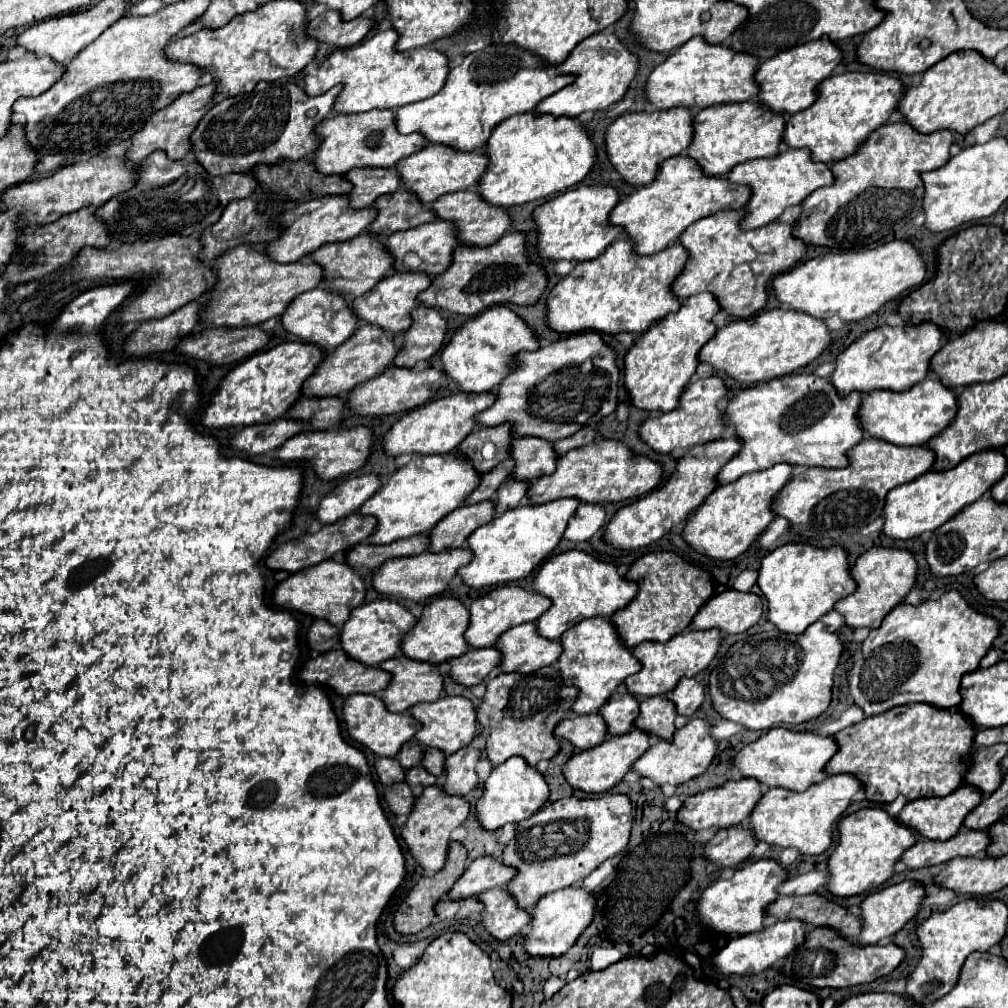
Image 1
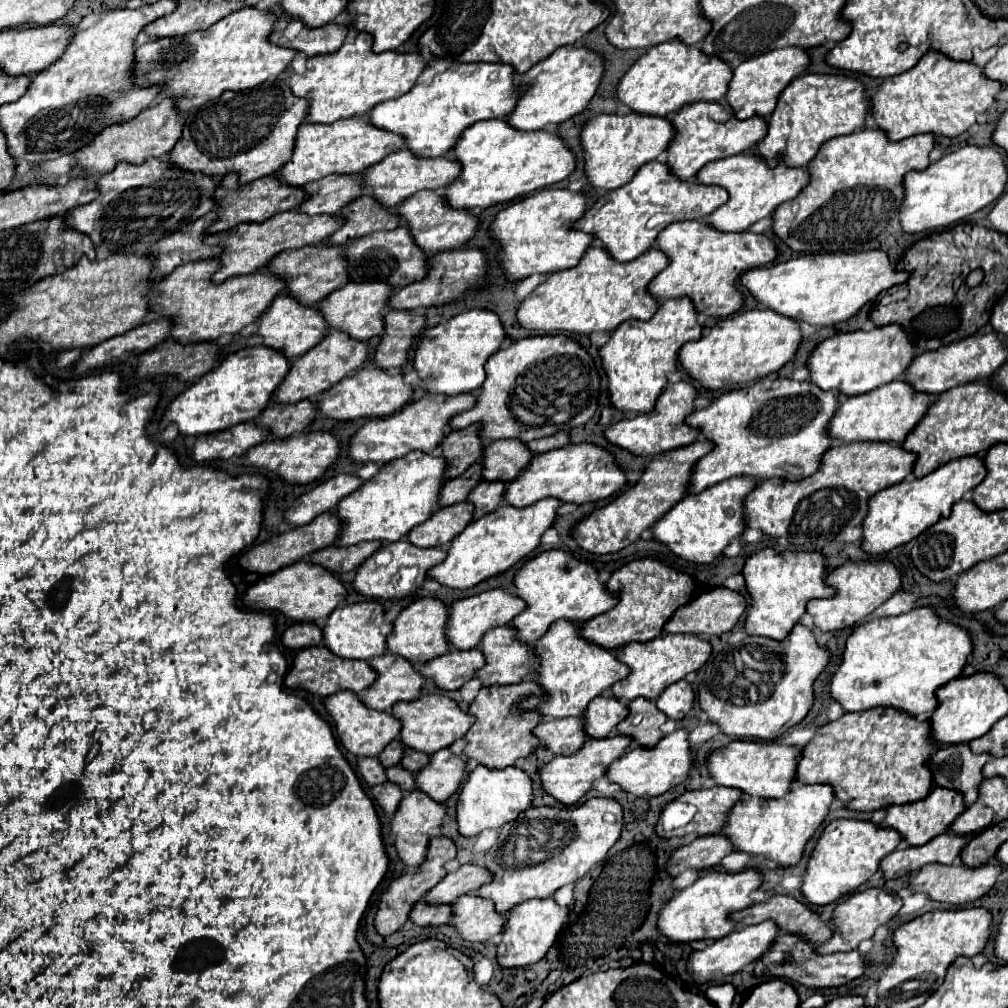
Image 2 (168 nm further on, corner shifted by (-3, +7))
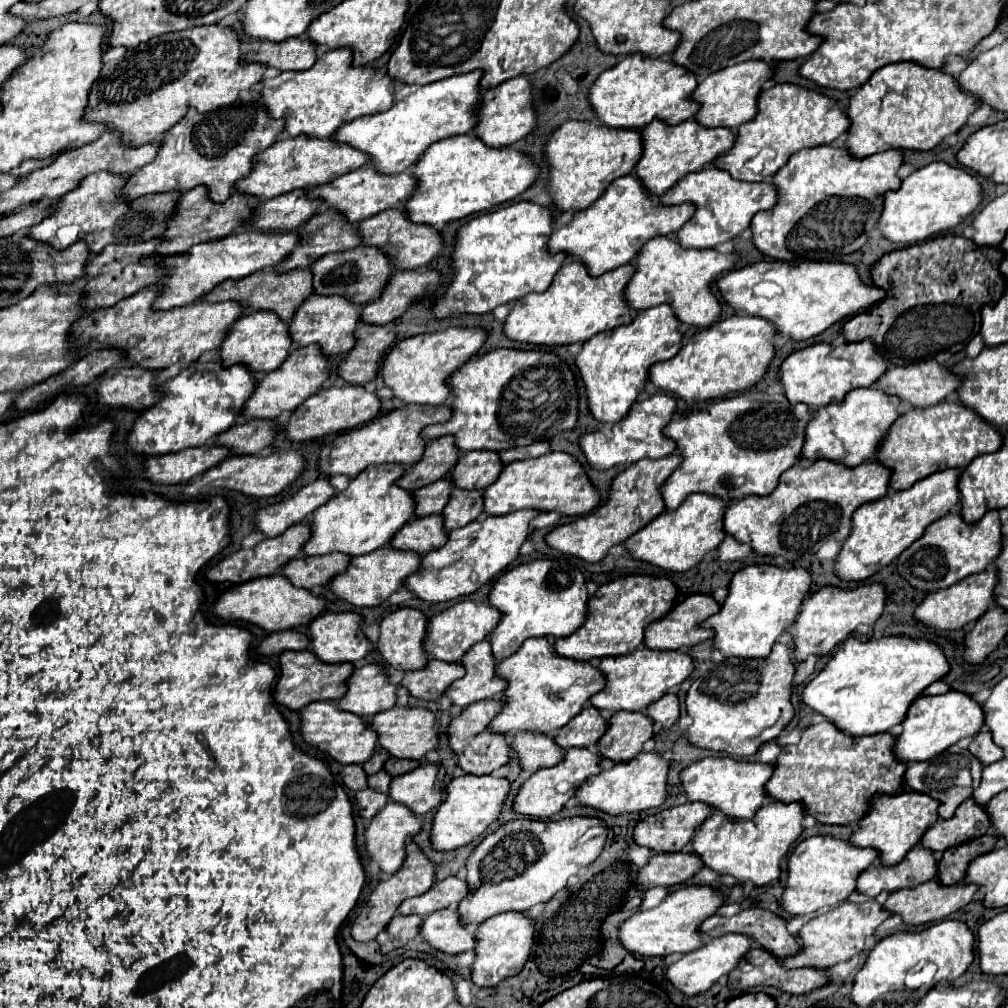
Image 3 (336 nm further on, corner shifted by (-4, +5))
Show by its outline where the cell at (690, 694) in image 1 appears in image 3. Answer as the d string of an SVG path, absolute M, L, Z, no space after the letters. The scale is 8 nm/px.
M667 693L655 703L647 707L647 717L653 719L653 723L659 723L663 729L669 729L677 717L679 717L679 699L675 693Z

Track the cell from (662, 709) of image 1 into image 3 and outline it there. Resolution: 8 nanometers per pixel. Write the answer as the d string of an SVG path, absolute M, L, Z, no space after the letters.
M617 711L607 723L605 735L599 739L599 755L611 761L629 761L641 753L643 745L653 737L653 721L645 713Z

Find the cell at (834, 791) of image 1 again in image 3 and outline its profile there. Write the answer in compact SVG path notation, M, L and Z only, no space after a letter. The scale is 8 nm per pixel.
M767 799L767 805L763 805L753 819L729 821L723 813L715 811L697 827L691 839L691 853L699 855L703 865L715 873L735 877L739 885L751 881L755 887L763 887L779 879L779 863L787 855L789 845L801 835L803 817L803 805L783 805L775 799Z

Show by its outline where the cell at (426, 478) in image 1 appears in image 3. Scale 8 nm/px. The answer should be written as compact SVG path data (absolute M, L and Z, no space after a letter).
M369 465L355 479L351 479L347 489L309 515L307 521L311 527L311 537L303 545L303 555L327 555L337 551L355 557L387 545L415 511L411 493L395 485L403 471L405 469L401 465Z

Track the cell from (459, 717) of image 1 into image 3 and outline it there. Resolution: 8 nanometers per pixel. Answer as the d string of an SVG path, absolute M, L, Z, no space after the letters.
M393 707L393 709L381 711L375 717L371 717L367 721L367 725L369 725L369 729L373 729L377 733L377 745L381 749L385 749L391 757L395 755L397 759L417 759L419 761L425 757L425 753L433 751L439 741L437 731L435 731L435 715L427 709Z

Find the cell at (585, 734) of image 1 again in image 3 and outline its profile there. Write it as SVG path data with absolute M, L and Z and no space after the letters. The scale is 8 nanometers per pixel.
M515 733L511 739L511 749L519 757L523 771L535 773L543 767L553 767L563 759L563 749L559 749L549 735L539 733Z

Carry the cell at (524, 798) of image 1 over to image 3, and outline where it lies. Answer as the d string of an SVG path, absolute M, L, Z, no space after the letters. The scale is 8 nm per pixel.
M463 775L447 785L447 795L441 801L435 817L433 817L433 827L431 827L431 847L435 851L453 851L461 845L471 843L475 837L479 837L493 821L497 821L499 811L503 807L503 801L509 793L509 781L507 779L497 779L491 775Z

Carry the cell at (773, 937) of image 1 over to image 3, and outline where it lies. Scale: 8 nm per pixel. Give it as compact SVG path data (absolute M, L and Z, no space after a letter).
M723 935L717 939L707 939L699 949L683 955L679 961L667 965L665 969L665 979L669 983L673 983L675 989L679 989L683 995L693 997L699 993L705 993L713 983L717 983L721 977L725 977L731 969L735 969L735 965L739 963L741 957L745 957L745 953L753 947L753 939L747 935Z

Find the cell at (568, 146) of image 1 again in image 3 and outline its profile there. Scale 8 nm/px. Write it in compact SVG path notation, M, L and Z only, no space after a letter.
M455 135L431 145L415 163L411 175L415 177L415 191L403 205L407 219L441 229L447 221L463 219L515 199L537 179L539 169L521 151L511 147L491 149L477 137Z

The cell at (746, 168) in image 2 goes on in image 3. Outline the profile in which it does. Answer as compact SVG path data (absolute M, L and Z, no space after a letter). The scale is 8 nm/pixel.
M705 167L697 173L689 173L679 179L663 197L661 205L683 205L693 203L693 217L677 231L677 243L685 249L713 249L719 243L725 243L749 227L755 213L771 209L775 205L777 191L771 183L743 183L733 179L727 171Z

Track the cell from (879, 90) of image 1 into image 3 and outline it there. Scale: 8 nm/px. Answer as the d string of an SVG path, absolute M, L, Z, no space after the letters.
M773 85L767 91L763 89L757 99L757 115L755 119L743 123L737 129L735 143L729 151L719 155L713 161L713 167L719 167L727 171L731 177L747 183L755 181L765 181L765 179L755 179L755 173L745 167L745 163L755 157L761 149L771 147L775 151L773 159L765 161L765 167L759 175L763 177L773 177L783 163L799 149L803 147L819 147L819 145L829 145L833 139L837 139L841 133L845 133L849 127L849 119L845 117L845 111L839 107L837 101L829 99L823 93L803 89L797 85Z

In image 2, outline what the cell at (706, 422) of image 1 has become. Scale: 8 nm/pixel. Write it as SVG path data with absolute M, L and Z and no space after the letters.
M688 381L672 383L658 397L656 407L654 407L652 413L640 413L640 415L634 415L634 417L626 417L626 419L610 425L604 431L604 435L610 443L614 443L622 449L628 449L634 455L644 455L644 457L690 445L696 439L700 439L700 435L702 435L700 429L694 429L694 427L686 425L686 417L694 411L696 397L698 397L698 391L692 383L688 383Z

